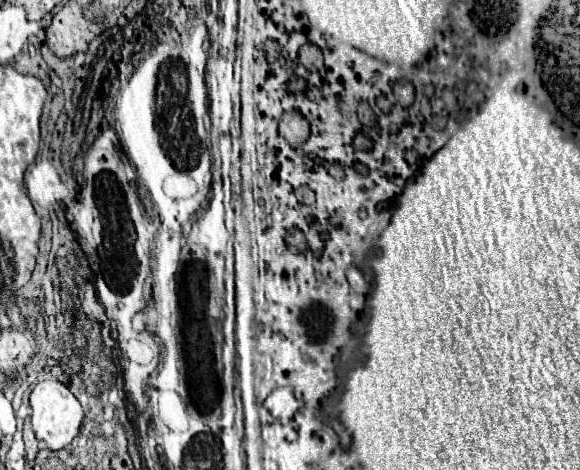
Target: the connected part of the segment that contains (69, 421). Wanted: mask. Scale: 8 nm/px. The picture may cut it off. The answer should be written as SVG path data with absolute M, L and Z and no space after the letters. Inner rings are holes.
M45 380L35 384L31 392L31 408L33 408L33 430L37 438L45 440L49 450L61 450L71 444L71 440L77 436L81 420L83 420L83 408L79 400L69 392L69 388L59 380Z

